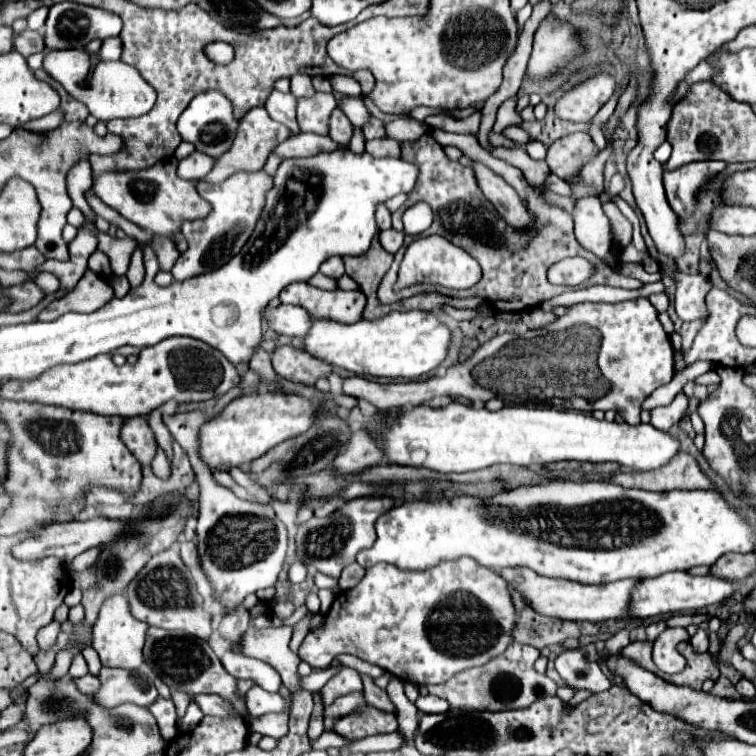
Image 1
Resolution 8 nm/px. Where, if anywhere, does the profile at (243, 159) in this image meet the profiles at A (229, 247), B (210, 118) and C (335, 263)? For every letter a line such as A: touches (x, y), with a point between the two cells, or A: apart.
A: touches (231, 176)
B: touches (232, 141)
C: apart

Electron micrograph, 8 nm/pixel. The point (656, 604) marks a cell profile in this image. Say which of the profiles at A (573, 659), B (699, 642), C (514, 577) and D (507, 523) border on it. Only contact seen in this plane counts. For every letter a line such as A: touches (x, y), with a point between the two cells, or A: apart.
A: apart
B: apart
C: touches (629, 598)
D: touches (663, 574)

